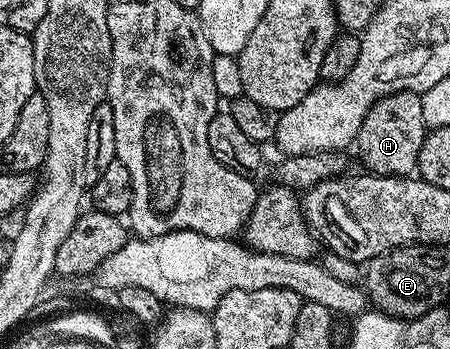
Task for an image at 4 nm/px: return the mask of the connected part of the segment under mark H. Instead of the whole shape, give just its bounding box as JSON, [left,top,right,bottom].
[356,90,427,176]

